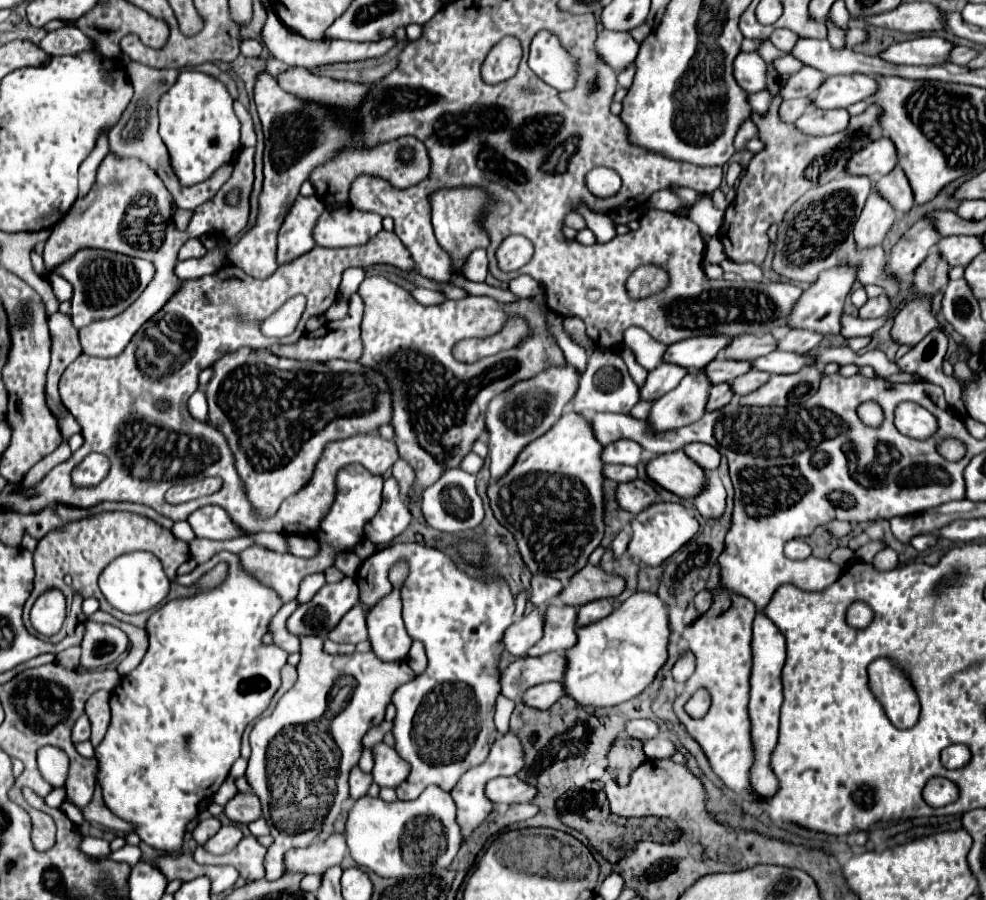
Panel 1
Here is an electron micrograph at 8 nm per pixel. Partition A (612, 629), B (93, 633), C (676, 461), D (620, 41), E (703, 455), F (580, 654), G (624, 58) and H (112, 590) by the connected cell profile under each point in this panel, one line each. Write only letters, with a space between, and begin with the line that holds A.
A F
B
C
D G
E
H

